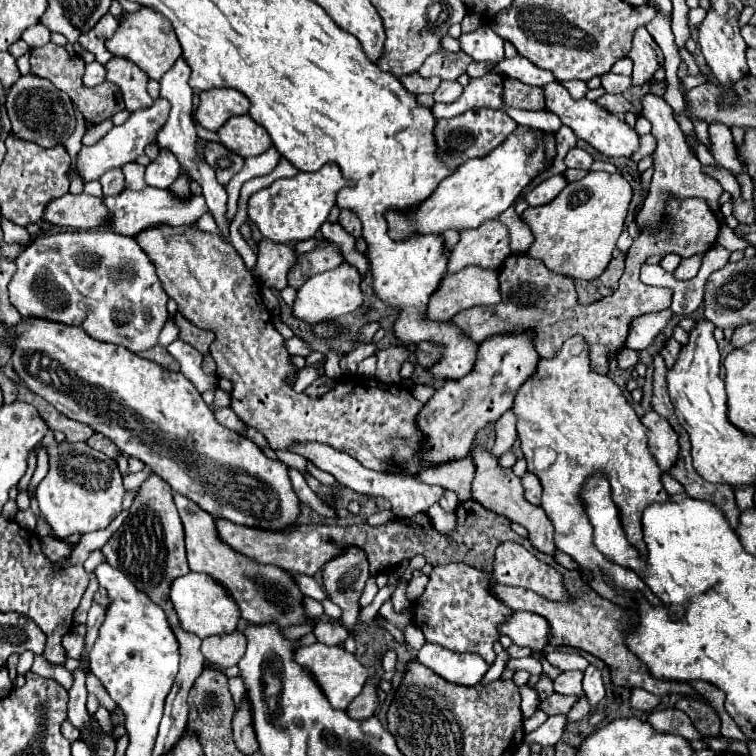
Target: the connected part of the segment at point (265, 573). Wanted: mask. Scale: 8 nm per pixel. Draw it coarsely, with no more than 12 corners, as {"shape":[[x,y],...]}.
{"shape":[[175,494],[193,572],[223,584],[249,624],[307,620],[289,572],[219,540]]}

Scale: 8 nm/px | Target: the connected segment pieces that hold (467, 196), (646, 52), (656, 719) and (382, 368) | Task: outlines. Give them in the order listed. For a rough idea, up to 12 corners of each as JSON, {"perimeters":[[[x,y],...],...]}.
{"perimeters":[[[539,130],[461,164],[389,236],[469,230],[503,214],[545,166]],[[645,26],[635,30],[629,58],[633,84],[663,66],[663,52]],[[677,708],[651,712],[647,722],[657,732],[687,740],[703,736],[689,716]],[[407,346],[377,352],[375,378],[399,384],[401,364],[411,360]]]}

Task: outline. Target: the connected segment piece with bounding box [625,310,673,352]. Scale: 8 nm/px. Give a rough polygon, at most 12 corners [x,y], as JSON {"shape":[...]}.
{"shape":[[671,310],[635,318],[625,346],[647,348],[665,328]]}

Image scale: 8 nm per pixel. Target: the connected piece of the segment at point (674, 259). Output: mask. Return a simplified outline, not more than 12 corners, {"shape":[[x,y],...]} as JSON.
{"shape":[[675,252],[663,254],[659,266],[663,270],[675,270],[681,256]]}

